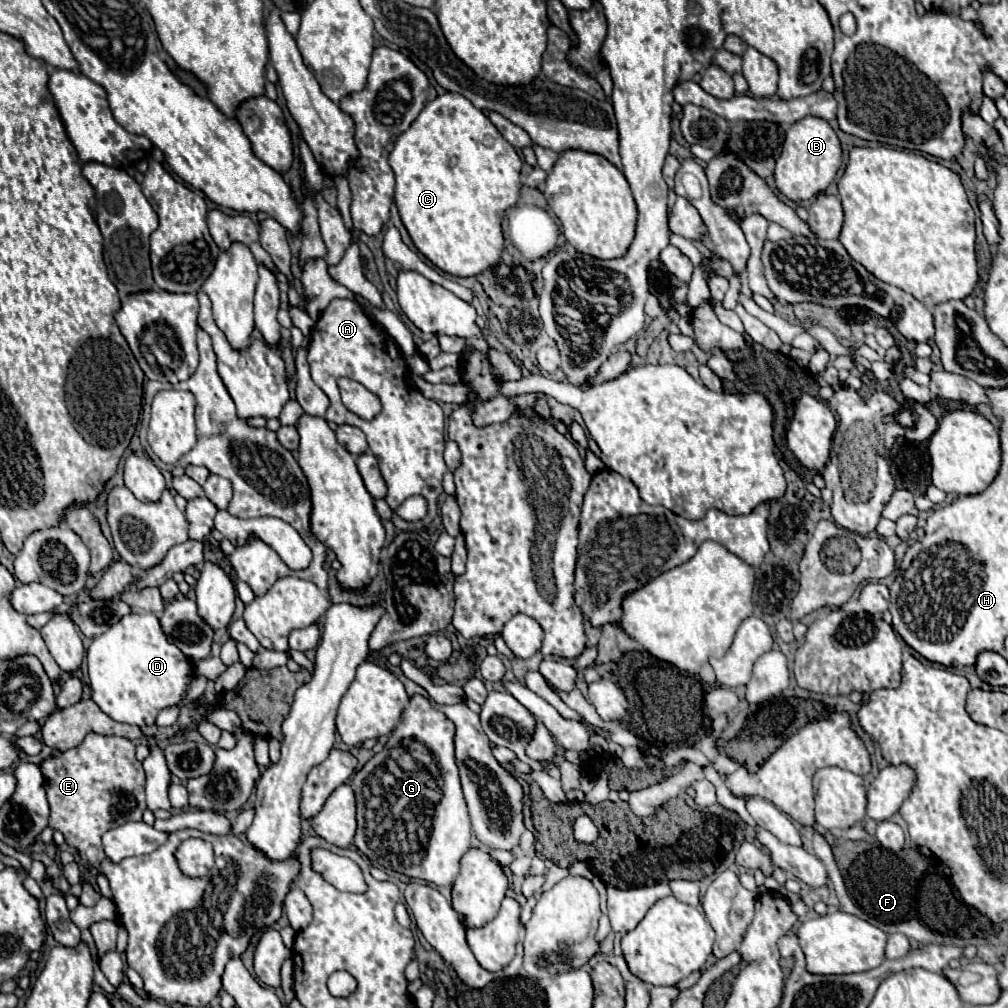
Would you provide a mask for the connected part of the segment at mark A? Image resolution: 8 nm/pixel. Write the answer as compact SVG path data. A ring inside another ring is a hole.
M333 299L329 307L321 313L311 337L307 361L311 367L311 379L325 391L331 401L325 419L337 425L355 425L367 435L369 449L377 457L379 471L387 483L385 501L391 511L395 511L411 495L423 495L427 499L429 513L423 521L407 523L393 513L393 525L399 531L423 529L437 515L437 497L439 493L443 493L441 479L447 471L443 458L445 423L441 407L407 385L407 367L403 357L399 355L399 349L395 347L391 337L381 327L377 327L353 301ZM339 377L359 381L381 399L383 409L373 421L363 421L355 413L347 411L339 397Z

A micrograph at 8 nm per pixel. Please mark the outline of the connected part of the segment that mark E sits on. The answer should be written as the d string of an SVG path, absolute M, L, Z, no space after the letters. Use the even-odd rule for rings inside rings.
M89 733L85 741L61 755L45 759L41 773L47 781L51 807L49 827L65 835L65 843L79 849L91 867L103 861L101 835L129 821L141 821L145 805L145 771L135 757L135 743L125 737L105 737Z

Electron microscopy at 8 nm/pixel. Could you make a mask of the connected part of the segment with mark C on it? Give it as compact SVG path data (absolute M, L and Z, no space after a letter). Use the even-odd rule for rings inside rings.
M449 91L437 95L423 107L411 127L399 135L389 155L389 167L397 179L395 203L415 247L433 265L457 277L471 277L495 265L503 251L501 219L505 211L519 199L521 165L523 161L515 147L503 139L489 117L469 99Z

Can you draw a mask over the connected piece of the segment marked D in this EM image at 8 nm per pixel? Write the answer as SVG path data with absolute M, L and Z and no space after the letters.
M125 615L119 623L111 625L103 635L95 637L91 647L87 649L87 663L89 663L89 685L91 685L91 699L99 705L103 713L119 723L149 727L155 723L155 717L161 709L175 705L181 701L185 687L193 679L193 665L191 661L167 641L161 631L159 619L155 615Z

